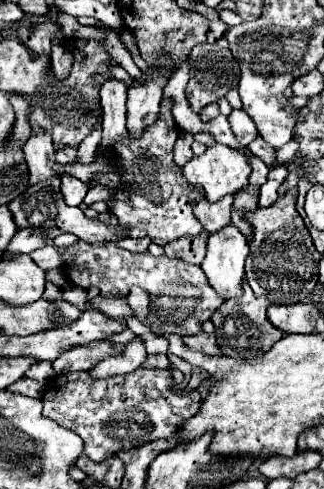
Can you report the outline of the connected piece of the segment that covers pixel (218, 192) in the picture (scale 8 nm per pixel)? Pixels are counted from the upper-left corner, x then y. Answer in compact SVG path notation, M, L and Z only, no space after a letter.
M216 143L216 145L208 147L206 153L198 155L198 157L192 157L184 165L182 173L184 173L184 177L188 179L190 185L196 185L196 187L204 189L208 201L218 201L220 197L224 197L228 193L232 195L232 193L240 191L242 187L246 187L248 185L248 177L252 173L252 167L250 167L250 161L248 161L246 153L242 153L240 149L232 149L228 145Z

